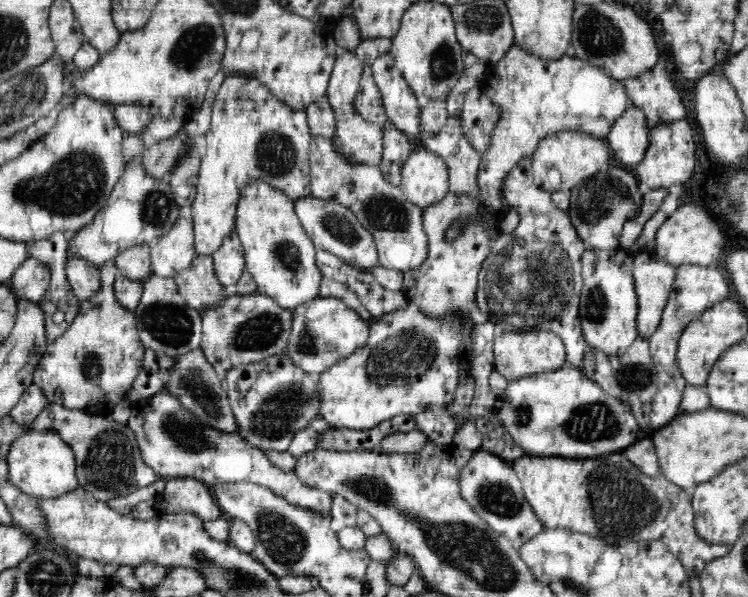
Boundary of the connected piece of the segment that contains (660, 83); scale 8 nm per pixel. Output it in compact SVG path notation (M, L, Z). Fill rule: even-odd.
M658 62L645 73L624 80L630 105L643 110L649 127L686 116L680 92L664 66L664 62Z

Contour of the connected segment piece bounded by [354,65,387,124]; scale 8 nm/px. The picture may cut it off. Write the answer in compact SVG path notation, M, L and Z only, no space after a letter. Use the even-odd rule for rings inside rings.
M368 65L363 67L358 94L354 98L354 107L368 122L382 124L387 121L380 89Z

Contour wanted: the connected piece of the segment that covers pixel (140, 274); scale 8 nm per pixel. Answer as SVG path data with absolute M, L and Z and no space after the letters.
M136 245L123 250L115 256L115 264L125 278L143 282L152 273L149 245Z

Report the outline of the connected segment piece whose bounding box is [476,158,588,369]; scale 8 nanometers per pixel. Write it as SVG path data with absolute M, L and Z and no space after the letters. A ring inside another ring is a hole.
M523 159L510 172L503 185L503 200L508 208L518 212L519 226L512 234L502 235L493 239L490 254L482 262L478 274L478 291L476 305L482 314L486 314L488 321L502 324L504 331L551 331L556 333L565 346L566 360L570 366L582 369L582 360L588 350L579 322L579 300L583 288L581 273L582 254L588 246L575 232L571 219L567 213L552 202L551 194L540 189L533 180L531 160Z

